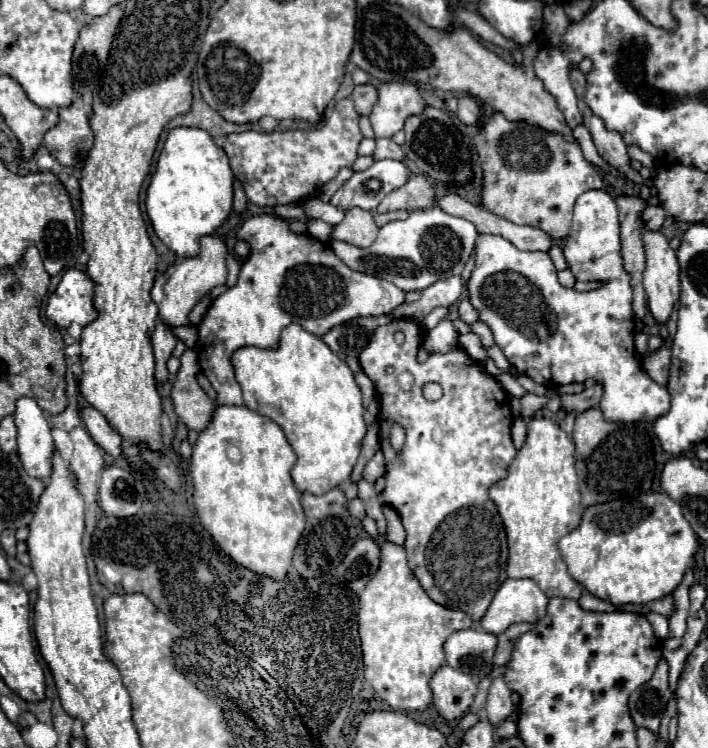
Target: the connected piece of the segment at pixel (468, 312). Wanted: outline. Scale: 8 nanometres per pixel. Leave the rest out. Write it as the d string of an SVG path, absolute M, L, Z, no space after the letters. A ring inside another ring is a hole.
M462 300L462 302L458 304L458 316L460 316L460 320L466 322L466 324L474 324L474 322L478 320L478 312L472 308L472 304L470 304L468 300Z

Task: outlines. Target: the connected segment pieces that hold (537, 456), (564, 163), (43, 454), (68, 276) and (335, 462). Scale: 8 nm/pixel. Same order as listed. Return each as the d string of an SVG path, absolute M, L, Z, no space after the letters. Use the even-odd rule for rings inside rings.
M544 416L530 418L526 428L526 442L508 466L508 476L488 488L488 496L496 504L508 536L508 578L530 578L548 598L568 596L578 600L582 586L570 578L556 548L558 538L572 532L584 512L574 468L574 442L556 422Z
M494 112L488 120L480 122L480 130L472 136L472 142L480 156L482 182L480 182L480 206L490 210L514 224L524 224L544 230L552 240L562 240L570 232L572 208L576 198L592 188L602 188L602 178L598 170L582 156L576 142L568 142L558 132L548 132L540 126L528 122L506 120L500 112Z
M28 396L18 398L14 422L18 428L18 456L24 470L36 478L48 478L54 442L40 406Z
M66 270L48 298L46 318L60 328L68 328L70 322L78 322L80 326L90 324L98 316L92 304L92 288L92 280L82 270Z
M290 324L282 330L278 348L238 348L232 354L232 366L236 380L242 386L244 404L272 418L284 430L292 450L296 452L298 460L292 468L292 480L300 492L324 494L350 478L366 434L362 394L348 364L340 360L338 354L334 354L320 336L304 330L300 324Z

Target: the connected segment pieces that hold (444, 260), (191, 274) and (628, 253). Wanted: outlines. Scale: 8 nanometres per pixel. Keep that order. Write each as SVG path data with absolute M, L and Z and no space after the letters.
M434 206L428 210L414 210L406 220L388 222L380 228L376 242L368 248L358 248L340 240L332 240L330 246L336 256L340 256L340 260L344 260L344 264L348 264L352 270L384 278L404 292L422 292L438 280L462 274L466 262L472 256L476 236L478 232L472 222L450 216Z
M208 234L200 240L200 254L192 258L184 258L182 262L176 262L162 272L152 286L152 300L158 306L158 318L168 326L184 326L188 324L188 312L192 306L214 286L220 286L226 282L228 270L226 270L226 238L218 234Z
M620 194L616 196L616 206L620 212L620 242L622 242L624 268L632 276L632 290L634 290L632 310L636 318L644 318L644 314L648 312L646 294L642 288L646 256L644 256L644 242L642 242L642 232L640 232L640 212L644 210L644 200L636 196Z

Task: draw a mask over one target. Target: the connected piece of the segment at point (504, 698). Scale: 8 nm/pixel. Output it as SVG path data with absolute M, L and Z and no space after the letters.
M504 676L494 678L490 690L488 690L488 702L486 702L486 716L488 720L498 726L506 720L506 716L512 712L512 700L510 700L510 688L504 682Z

